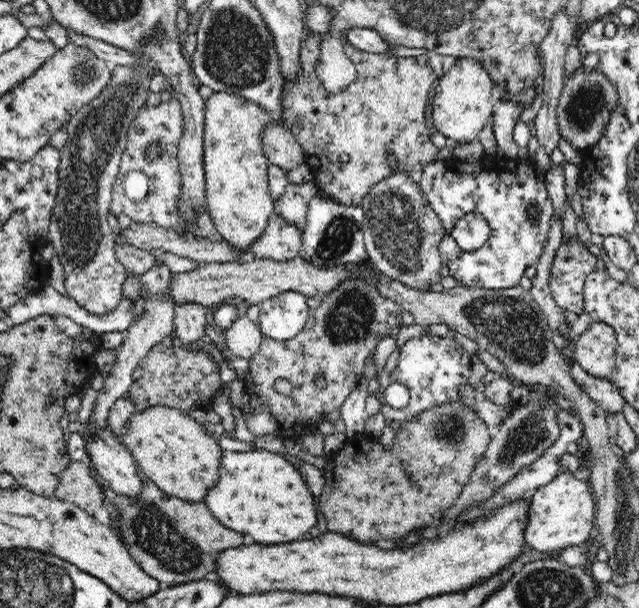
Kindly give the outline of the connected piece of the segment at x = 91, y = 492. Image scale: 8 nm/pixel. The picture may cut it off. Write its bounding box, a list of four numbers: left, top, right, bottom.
[54,461,103,516]

